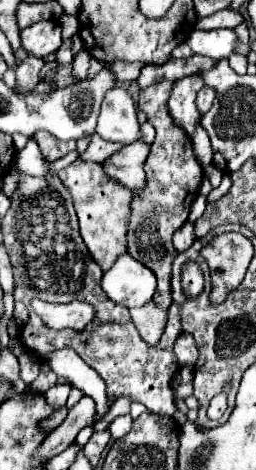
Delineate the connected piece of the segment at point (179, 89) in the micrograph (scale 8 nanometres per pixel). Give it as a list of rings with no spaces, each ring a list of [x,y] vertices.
[[[188,75],[184,79],[178,79],[172,87],[172,95],[168,101],[170,113],[174,117],[174,121],[188,133],[192,135],[198,121],[200,121],[200,113],[196,109],[196,93],[204,87],[204,81],[198,75]]]

